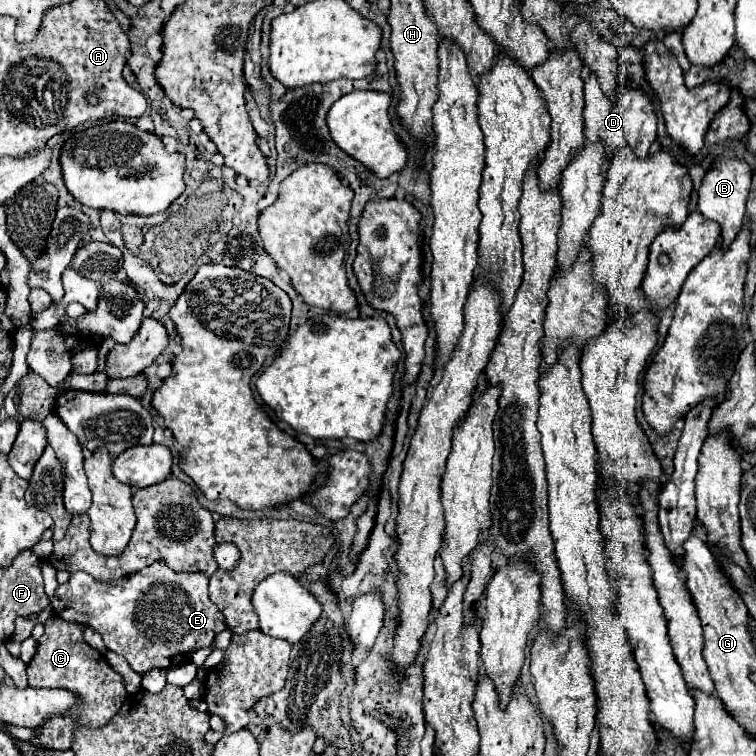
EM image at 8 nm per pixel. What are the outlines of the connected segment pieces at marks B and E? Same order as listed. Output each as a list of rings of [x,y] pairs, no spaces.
[[[726,151],[720,159],[714,161],[712,169],[706,173],[702,187],[698,191],[698,211],[710,219],[716,221],[722,229],[722,241],[720,247],[726,251],[726,245],[730,245],[734,241],[734,237],[738,235],[738,231],[742,229],[744,223],[744,207],[746,207],[746,199],[748,199],[748,191],[750,191],[750,181],[752,181],[752,171],[750,167],[736,159],[732,151]]]
[[[160,561],[110,583],[98,583],[82,571],[72,573],[68,583],[56,587],[52,609],[68,623],[82,623],[98,631],[104,639],[104,645],[110,651],[122,655],[136,673],[148,673],[152,669],[168,669],[186,663],[186,657],[202,647],[210,647],[214,637],[226,629],[224,615],[208,597],[208,579],[202,577],[202,573],[174,573],[166,563]]]

